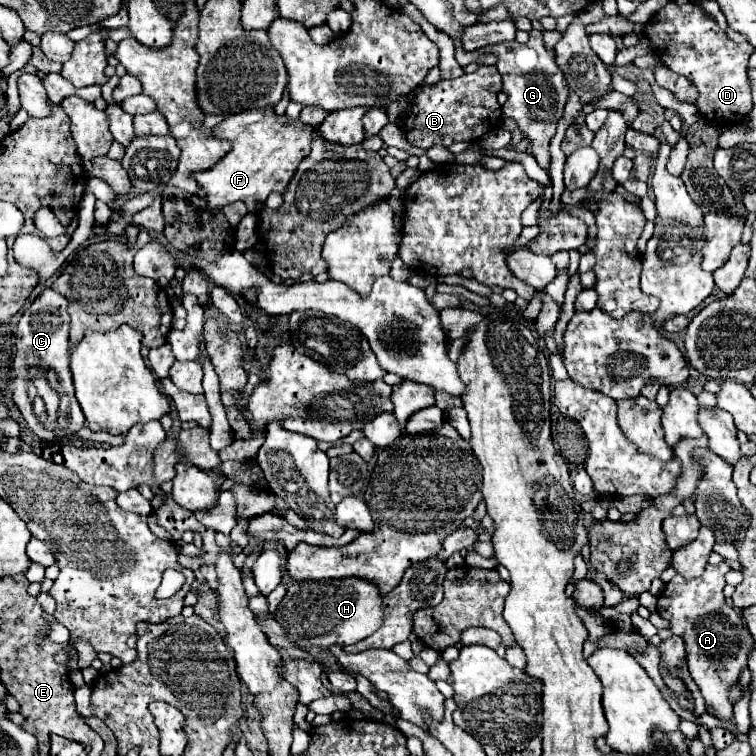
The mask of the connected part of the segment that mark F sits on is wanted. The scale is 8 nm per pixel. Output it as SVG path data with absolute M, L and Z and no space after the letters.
M256 107L228 115L220 125L212 129L212 133L218 139L228 139L232 143L232 151L220 159L214 169L194 175L208 207L222 209L224 205L244 201L248 211L254 213L270 193L276 191L284 195L300 161L310 155L314 127L302 123L300 119L278 117L274 107Z

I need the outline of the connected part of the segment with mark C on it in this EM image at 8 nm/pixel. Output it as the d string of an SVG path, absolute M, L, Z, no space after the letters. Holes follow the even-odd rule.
M44 289L36 301L24 311L18 323L16 331L16 357L14 357L14 369L16 377L12 383L14 403L18 405L22 417L26 419L28 427L42 439L42 441L54 441L66 435L74 435L84 427L84 415L82 409L74 397L74 385L72 385L72 373L70 373L70 343L68 343L68 329L70 329L70 315L68 315L68 301L52 291ZM44 393L56 393L58 395L58 417L48 419L48 409L44 403ZM60 399L64 399L68 403ZM56 421L56 423L46 423Z

